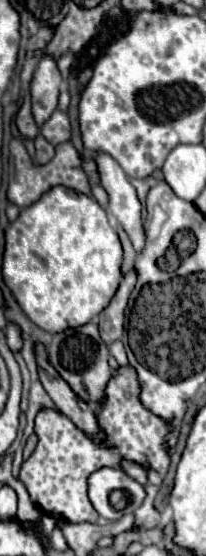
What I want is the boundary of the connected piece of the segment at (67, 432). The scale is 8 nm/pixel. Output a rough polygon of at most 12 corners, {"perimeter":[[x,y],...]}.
{"perimeter":[[131,366],[95,408],[103,442],[39,410],[19,472],[35,506],[95,524],[87,478],[129,460],[167,474],[171,424]]}

